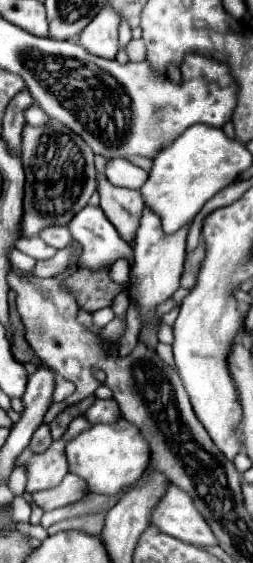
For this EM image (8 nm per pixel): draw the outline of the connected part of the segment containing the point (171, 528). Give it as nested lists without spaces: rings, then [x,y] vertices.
[[[167,484],[161,500],[151,512],[151,526],[177,540],[199,546],[199,518],[201,514],[197,512],[191,496],[181,488]]]

